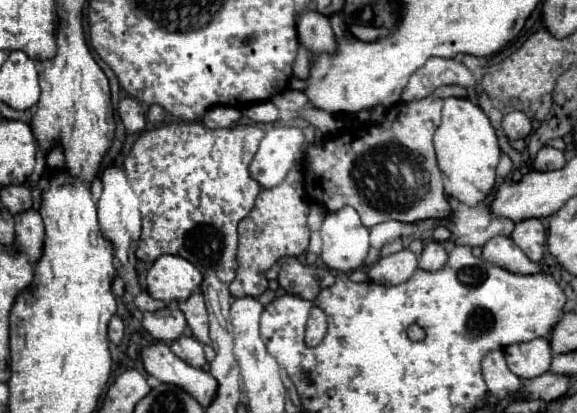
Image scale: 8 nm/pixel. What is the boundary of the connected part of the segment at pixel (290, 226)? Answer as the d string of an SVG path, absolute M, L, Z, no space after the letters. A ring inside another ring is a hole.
M292 170L282 184L266 188L258 194L252 212L238 224L238 270L234 282L230 284L232 296L258 298L268 288L268 280L264 276L268 268L272 268L284 256L300 256L308 250L310 228L306 224L306 216L308 200L298 170Z

